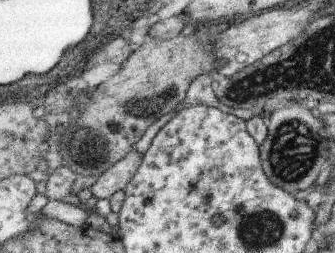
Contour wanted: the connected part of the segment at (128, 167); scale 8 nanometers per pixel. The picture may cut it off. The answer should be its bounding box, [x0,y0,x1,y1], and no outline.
[92,151,145,199]

